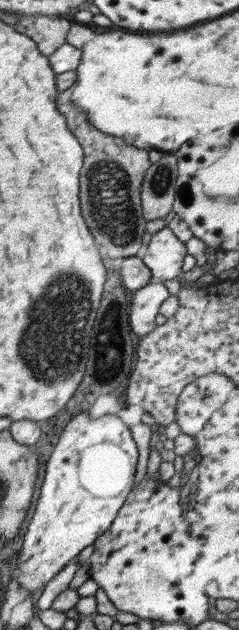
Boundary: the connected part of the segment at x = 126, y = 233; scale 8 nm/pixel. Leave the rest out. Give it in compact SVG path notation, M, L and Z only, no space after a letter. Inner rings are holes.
M73 86L57 98L57 108L67 116L69 130L77 136L85 155L81 170L81 212L89 226L89 232L99 245L107 250L111 259L139 256L144 247L143 235L147 232L147 220L140 205L140 190L147 169L152 165L148 150L125 142L124 138L101 132L87 120L82 108L71 104Z

